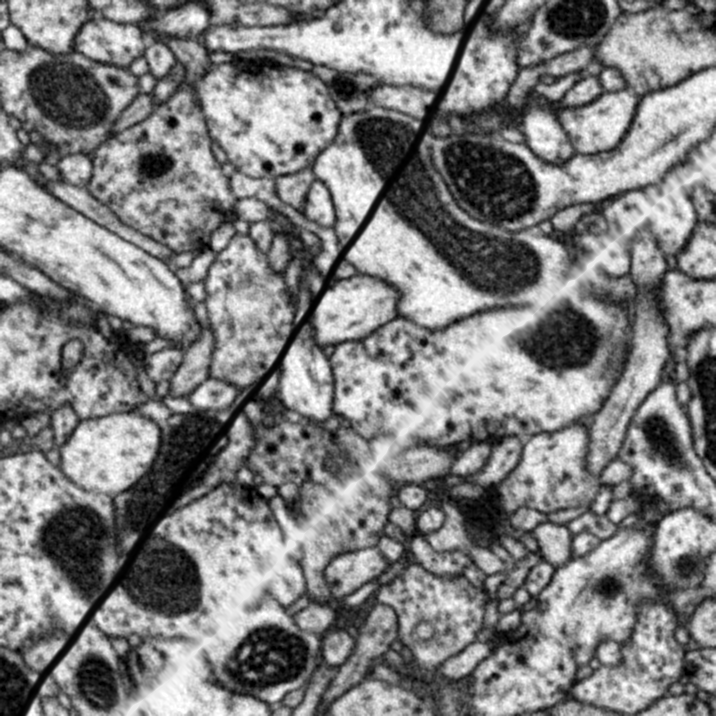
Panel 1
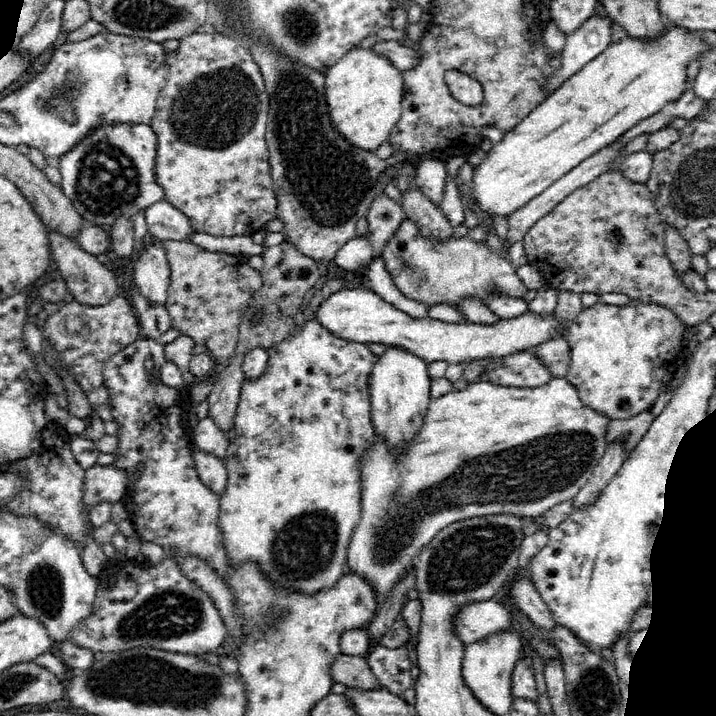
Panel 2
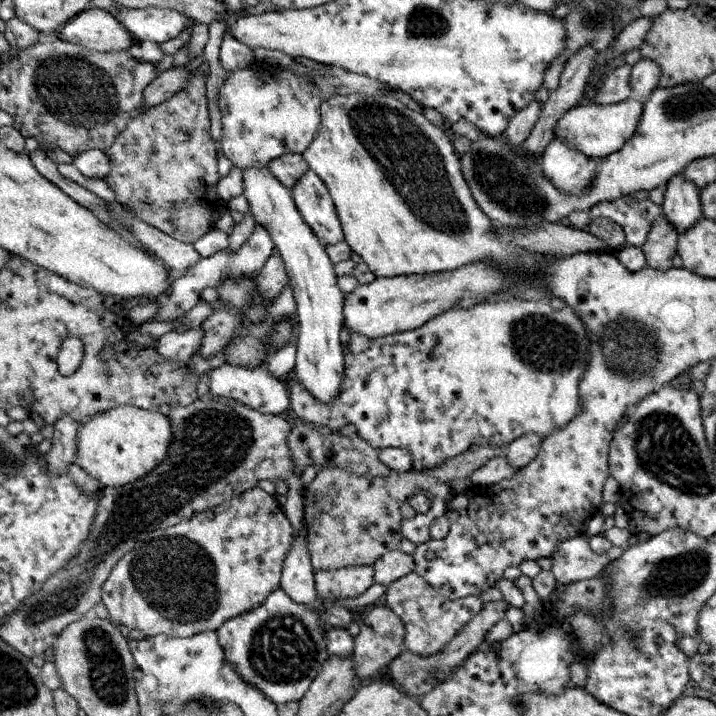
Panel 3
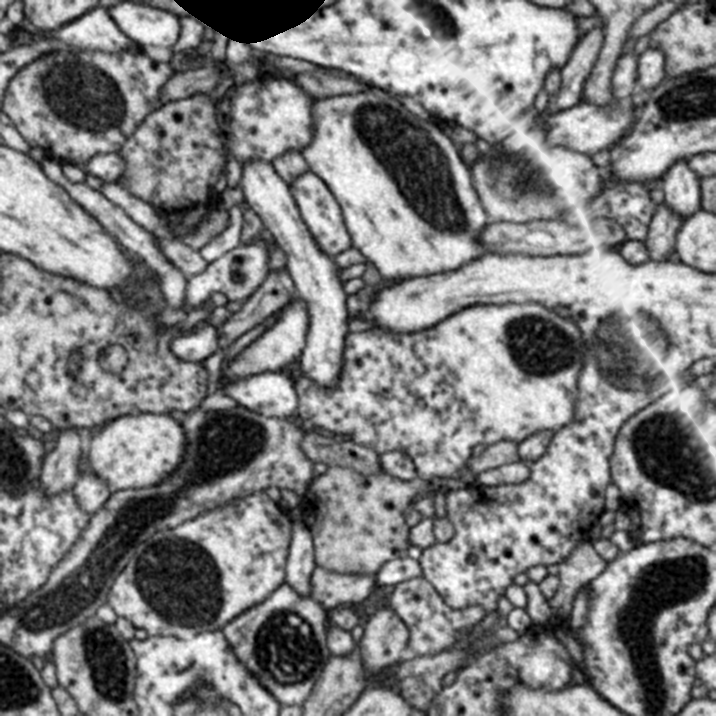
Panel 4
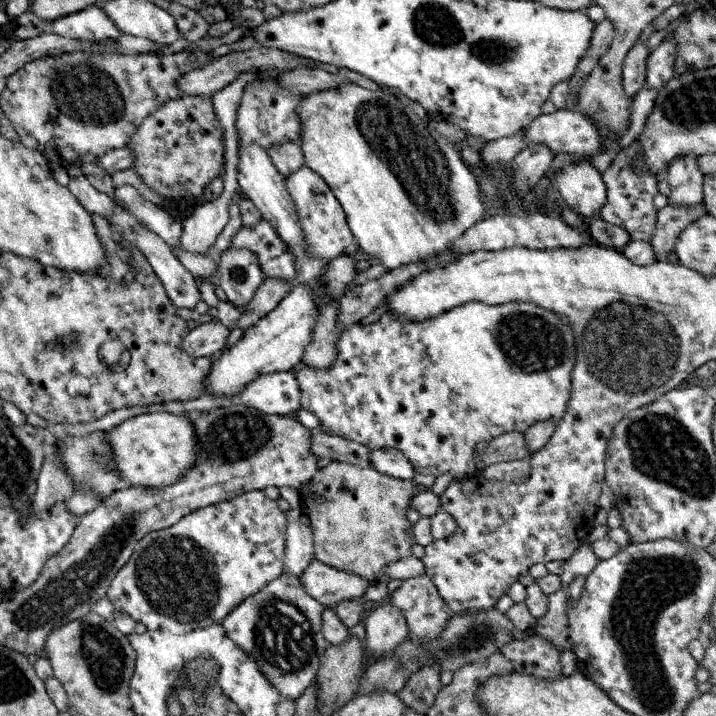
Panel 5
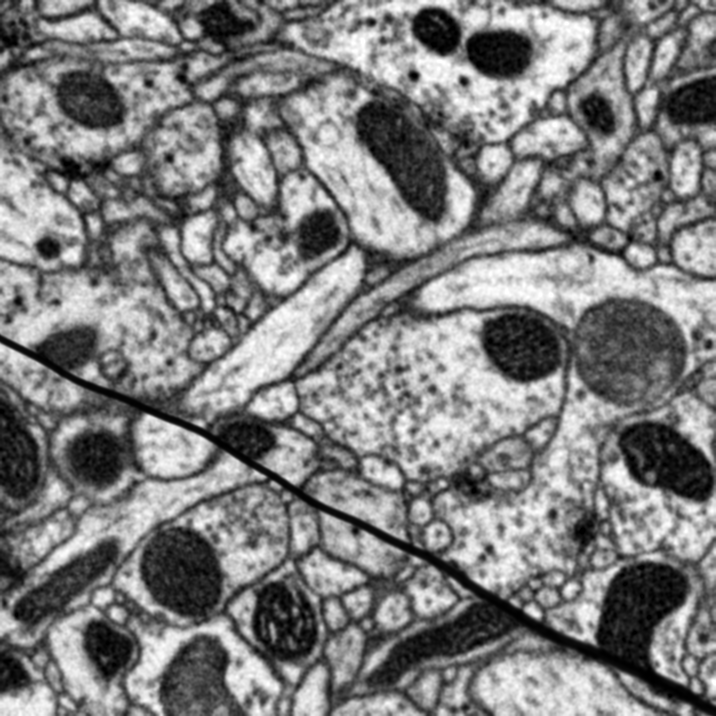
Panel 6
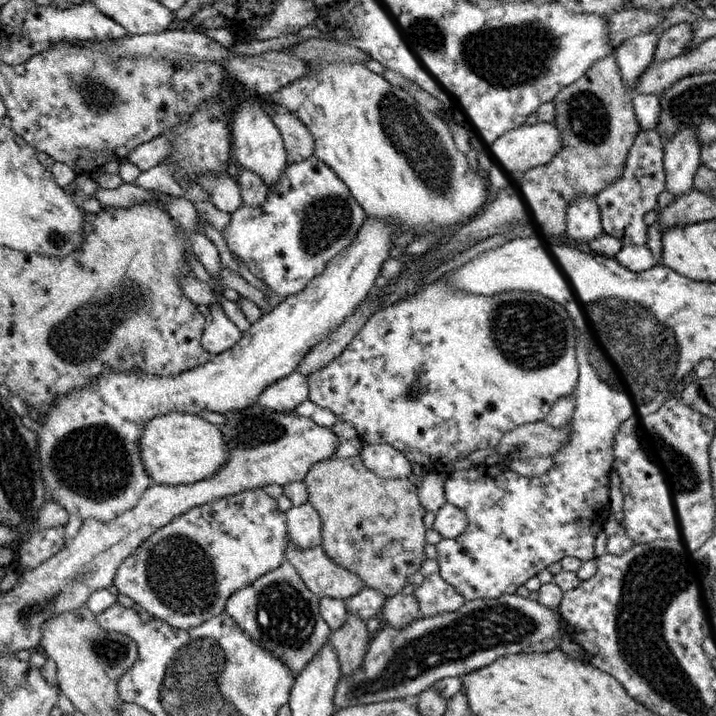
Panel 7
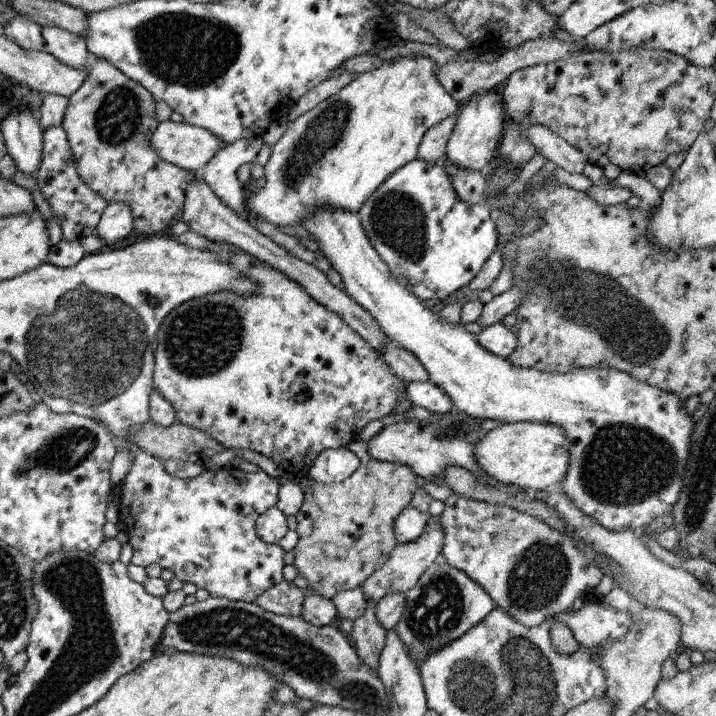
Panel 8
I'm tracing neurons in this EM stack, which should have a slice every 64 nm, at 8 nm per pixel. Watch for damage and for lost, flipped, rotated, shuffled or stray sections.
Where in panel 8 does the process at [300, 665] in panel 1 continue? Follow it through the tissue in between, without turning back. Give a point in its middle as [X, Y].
[445, 603]

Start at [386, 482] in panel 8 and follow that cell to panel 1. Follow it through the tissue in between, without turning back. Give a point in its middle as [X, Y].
[343, 516]

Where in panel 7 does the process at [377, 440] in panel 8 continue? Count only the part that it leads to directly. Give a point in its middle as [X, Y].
[268, 448]

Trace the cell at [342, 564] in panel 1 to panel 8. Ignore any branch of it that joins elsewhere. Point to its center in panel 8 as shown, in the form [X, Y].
[407, 562]

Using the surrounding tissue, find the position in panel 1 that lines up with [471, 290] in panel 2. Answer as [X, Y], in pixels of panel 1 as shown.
[259, 283]

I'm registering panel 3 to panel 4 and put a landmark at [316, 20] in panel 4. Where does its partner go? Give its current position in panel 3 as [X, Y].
[314, 17]

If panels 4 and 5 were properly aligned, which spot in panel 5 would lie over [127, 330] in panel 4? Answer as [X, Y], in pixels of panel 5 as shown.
[125, 327]

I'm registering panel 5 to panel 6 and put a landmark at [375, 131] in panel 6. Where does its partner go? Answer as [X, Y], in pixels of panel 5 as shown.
[377, 128]

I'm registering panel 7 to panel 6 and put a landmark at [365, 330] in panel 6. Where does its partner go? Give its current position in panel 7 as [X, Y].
[376, 319]

